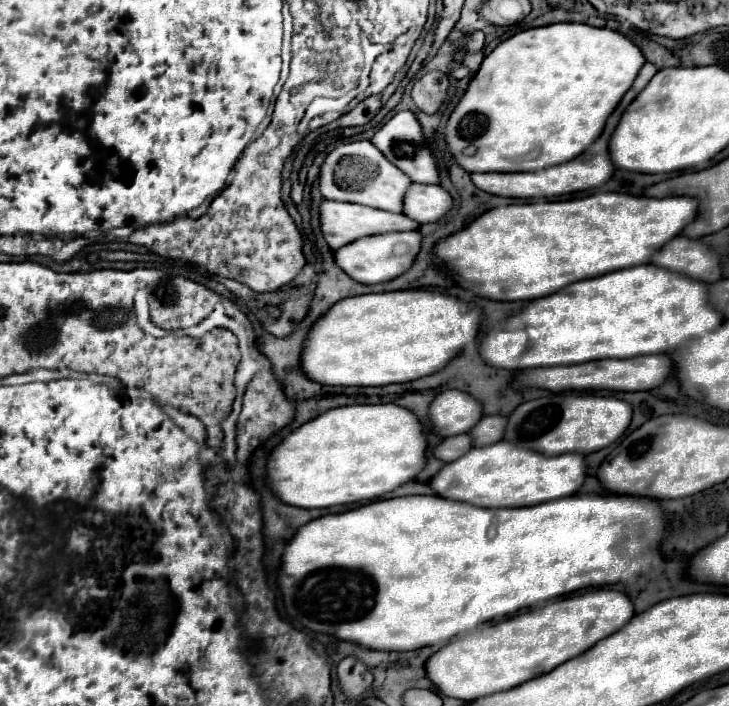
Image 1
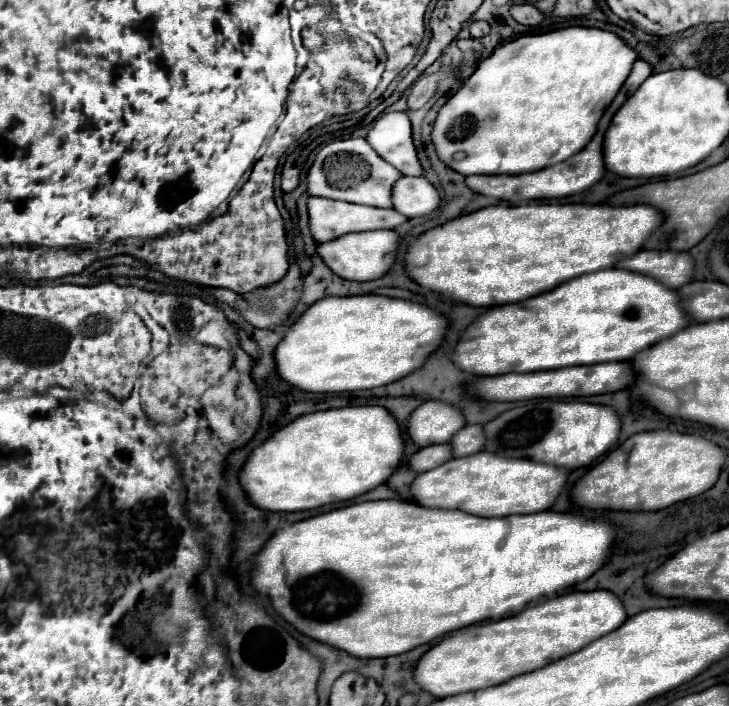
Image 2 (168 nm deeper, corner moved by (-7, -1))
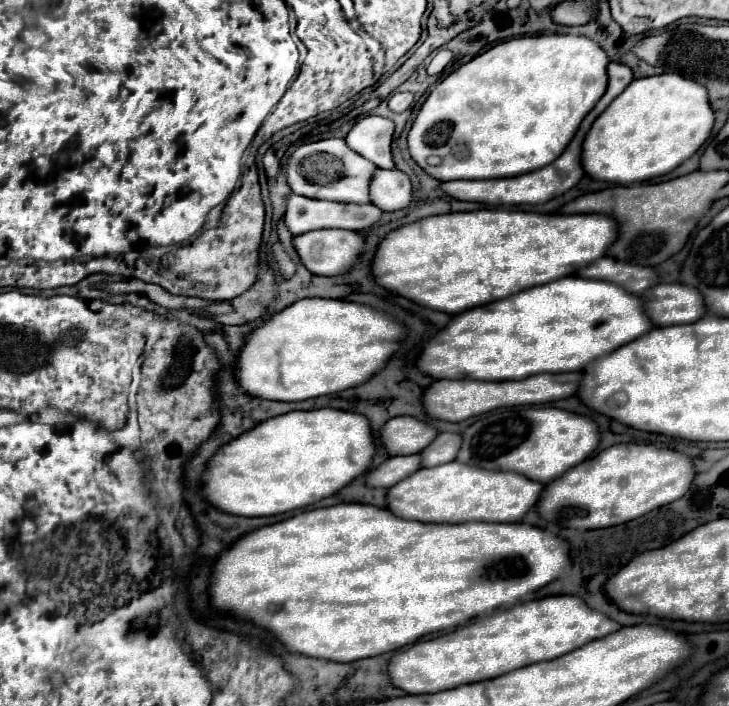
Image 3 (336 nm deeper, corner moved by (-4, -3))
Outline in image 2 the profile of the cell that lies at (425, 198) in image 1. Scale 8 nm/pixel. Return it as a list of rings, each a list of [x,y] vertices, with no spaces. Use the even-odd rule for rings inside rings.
[[[402,176],[392,190],[394,210],[400,210],[406,218],[428,216],[440,206],[438,190],[426,178],[408,178]]]

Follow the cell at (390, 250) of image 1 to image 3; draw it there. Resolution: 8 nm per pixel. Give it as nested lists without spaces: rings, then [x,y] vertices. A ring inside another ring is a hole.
[[[313,230],[293,236],[301,264],[317,276],[337,276],[353,268],[361,246],[363,236],[345,230]]]

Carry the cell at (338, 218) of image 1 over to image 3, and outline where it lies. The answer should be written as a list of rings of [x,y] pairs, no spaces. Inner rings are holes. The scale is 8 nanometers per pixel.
[[[291,194],[285,202],[285,226],[289,232],[299,234],[299,232],[311,232],[311,230],[321,230],[321,228],[343,228],[343,230],[369,230],[373,228],[381,218],[381,210],[373,204],[343,204],[343,202],[329,202],[329,200],[315,200],[299,194]]]

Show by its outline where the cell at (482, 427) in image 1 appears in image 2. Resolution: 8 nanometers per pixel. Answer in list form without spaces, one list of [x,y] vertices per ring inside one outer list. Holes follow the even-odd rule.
[[[482,424],[464,426],[464,430],[460,430],[460,434],[456,434],[456,438],[452,438],[450,444],[454,448],[454,456],[468,456],[480,452],[486,444],[484,426]]]

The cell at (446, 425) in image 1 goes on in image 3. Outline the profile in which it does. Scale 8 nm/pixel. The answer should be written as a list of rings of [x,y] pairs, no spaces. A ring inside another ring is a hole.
[[[411,416],[391,418],[381,428],[381,442],[389,456],[417,454],[435,436],[437,436],[437,432],[429,424],[419,422],[417,418],[411,418]]]

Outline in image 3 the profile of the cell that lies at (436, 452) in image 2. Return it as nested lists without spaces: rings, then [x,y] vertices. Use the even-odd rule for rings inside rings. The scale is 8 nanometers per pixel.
[[[393,456],[375,470],[371,470],[365,478],[365,484],[371,488],[389,488],[401,482],[405,476],[417,472],[417,468],[421,468],[419,456]]]

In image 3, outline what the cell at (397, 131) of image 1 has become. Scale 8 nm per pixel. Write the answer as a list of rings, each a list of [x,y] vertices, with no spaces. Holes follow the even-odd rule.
[[[365,116],[347,134],[351,150],[373,162],[377,168],[395,168],[391,160],[391,138],[395,124],[389,118]]]

